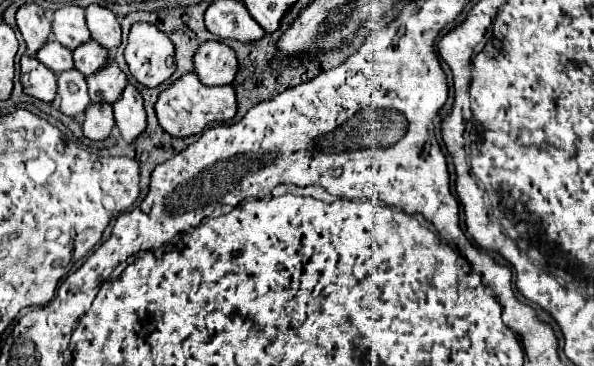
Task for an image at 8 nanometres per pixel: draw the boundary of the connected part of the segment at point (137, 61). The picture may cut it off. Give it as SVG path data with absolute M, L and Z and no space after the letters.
M134 23L130 27L124 59L130 73L146 87L158 87L174 73L174 45L152 23Z

